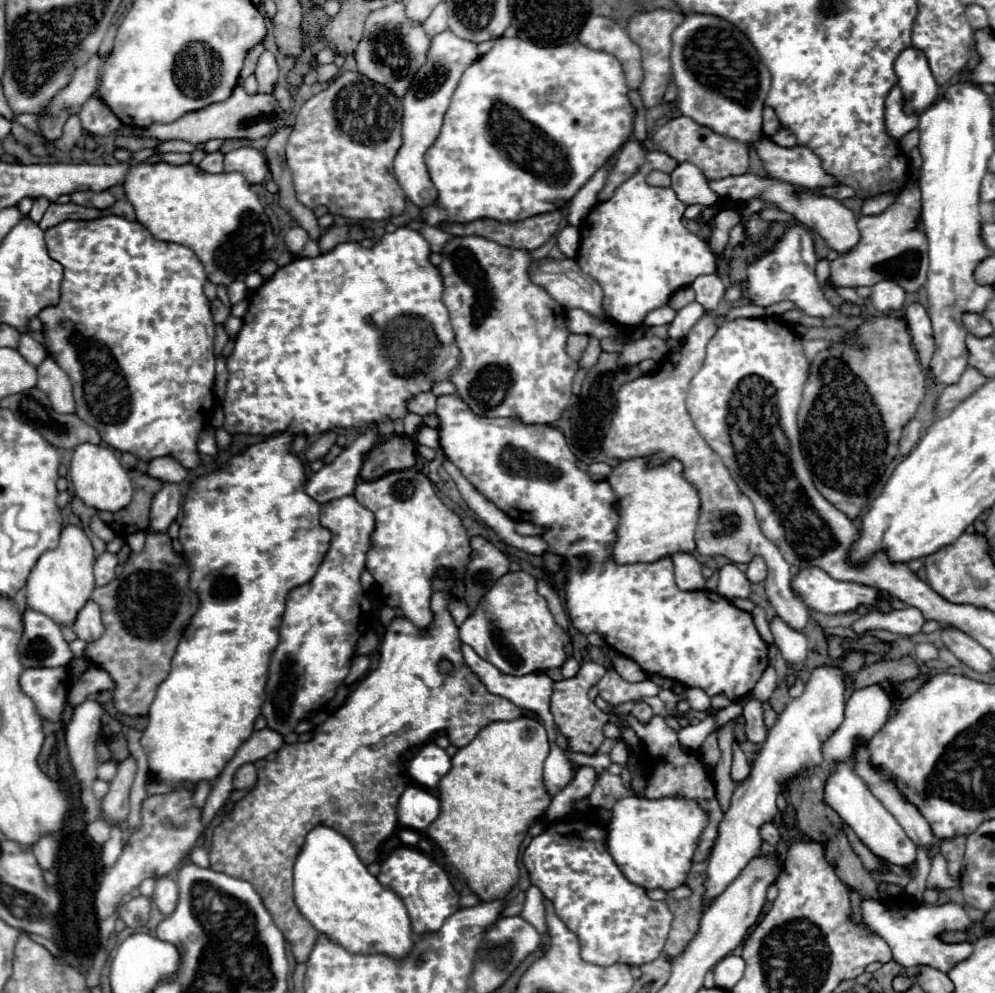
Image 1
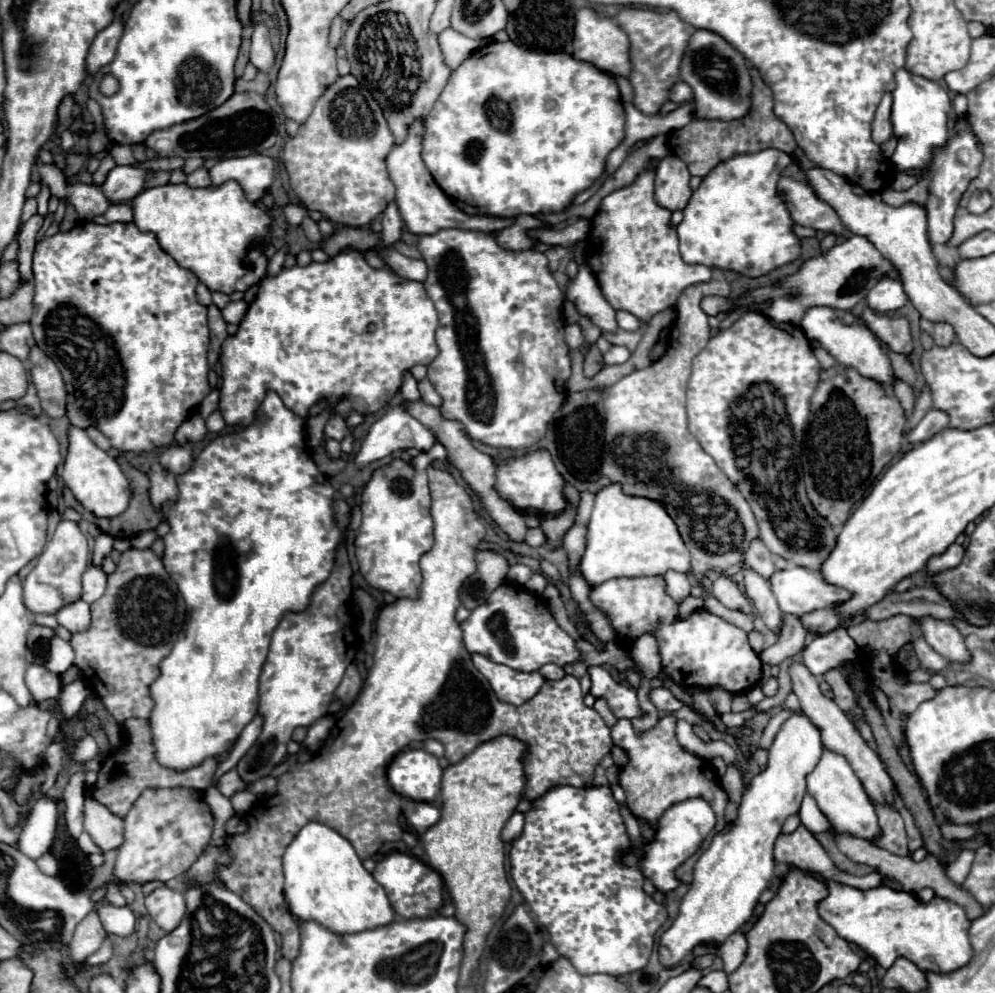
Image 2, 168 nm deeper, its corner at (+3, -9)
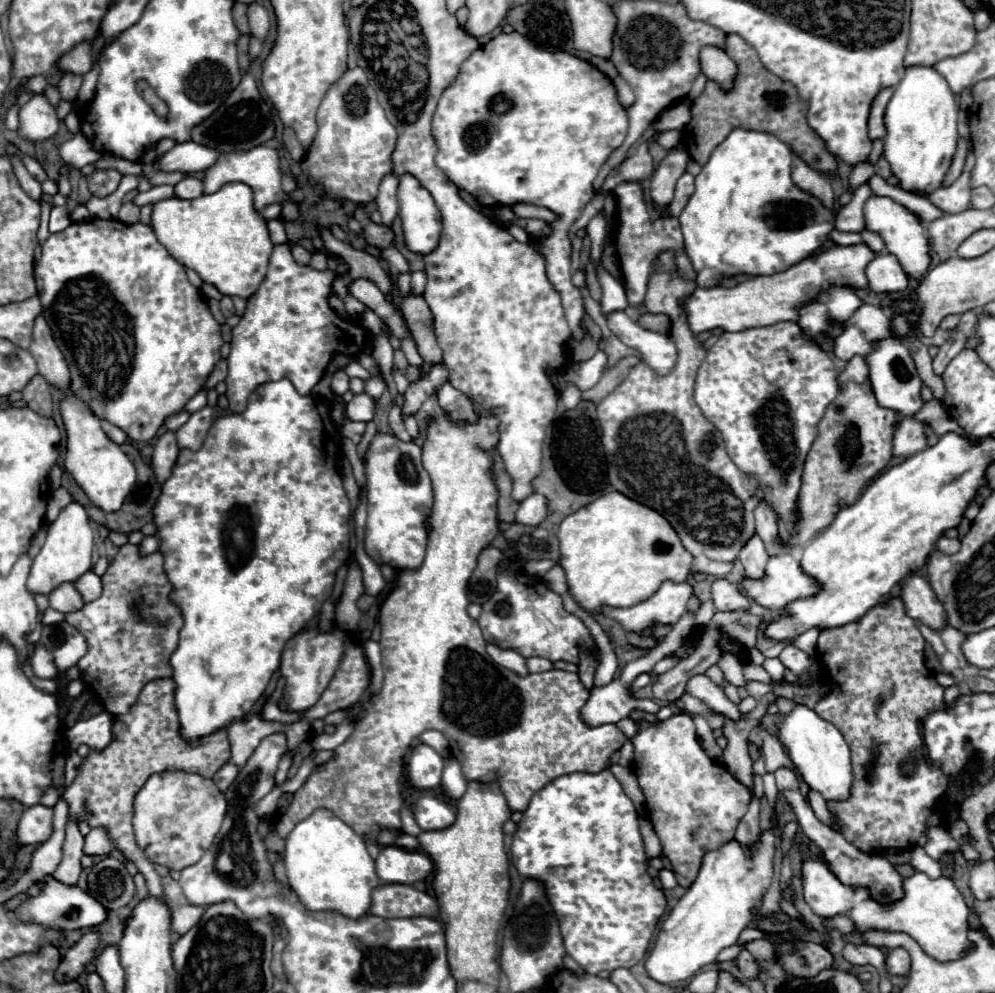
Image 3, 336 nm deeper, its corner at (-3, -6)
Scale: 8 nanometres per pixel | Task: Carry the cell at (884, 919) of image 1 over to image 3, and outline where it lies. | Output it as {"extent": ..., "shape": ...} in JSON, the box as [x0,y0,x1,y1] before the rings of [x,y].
{"extent":[802,860,968,960],"shape":[[[802,860],[802,888],[806,904],[818,916],[834,916],[846,914],[856,920],[858,928],[888,928],[894,932],[910,934],[924,952],[928,952],[936,960],[956,960],[964,956],[968,944],[968,908],[964,904],[962,894],[954,886],[954,882],[946,876],[936,880],[928,878],[924,872],[916,872],[904,882],[904,900],[900,904],[892,904],[892,908],[884,908],[876,904],[866,888],[848,888],[840,884],[840,880],[826,868],[820,860]]]}

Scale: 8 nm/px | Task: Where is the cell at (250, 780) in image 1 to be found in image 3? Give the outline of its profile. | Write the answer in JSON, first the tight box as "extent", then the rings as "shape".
{"extent":[212,762,238,792],"shape":[[[228,762],[228,764],[224,764],[224,766],[214,774],[212,780],[214,780],[214,784],[224,792],[224,790],[234,782],[236,776],[238,776],[238,768]]]}

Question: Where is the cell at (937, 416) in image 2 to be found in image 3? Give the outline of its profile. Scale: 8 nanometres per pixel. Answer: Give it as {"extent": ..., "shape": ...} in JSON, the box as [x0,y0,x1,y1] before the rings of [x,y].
{"extent":[892,418,926,458],"shape":[[[898,418],[892,436],[892,454],[898,458],[908,458],[926,448],[924,422],[916,418]]]}

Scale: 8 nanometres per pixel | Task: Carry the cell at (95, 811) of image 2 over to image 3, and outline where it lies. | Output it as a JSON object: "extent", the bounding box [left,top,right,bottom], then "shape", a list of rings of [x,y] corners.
{"extent":[84,828,114,856],"shape":[[[94,828],[84,836],[84,854],[88,856],[108,856],[114,850],[114,844],[104,828]]]}

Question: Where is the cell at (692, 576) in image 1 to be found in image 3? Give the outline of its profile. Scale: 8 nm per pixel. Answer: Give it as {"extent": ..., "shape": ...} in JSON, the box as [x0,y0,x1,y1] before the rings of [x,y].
{"extent":[602,582,692,636],"shape":[[[662,582],[662,586],[648,600],[638,602],[630,608],[606,608],[602,614],[620,622],[628,632],[650,636],[654,632],[654,626],[658,624],[674,626],[684,614],[690,596],[692,586],[688,582]]]}

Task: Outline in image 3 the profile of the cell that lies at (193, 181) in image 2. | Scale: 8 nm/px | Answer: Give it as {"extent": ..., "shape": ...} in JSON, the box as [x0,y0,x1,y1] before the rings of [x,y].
{"extent":[174,176,202,200],"shape":[[[192,176],[182,178],[182,180],[174,186],[174,196],[176,196],[176,198],[182,198],[182,200],[192,200],[192,198],[202,196],[202,180],[192,178]]]}

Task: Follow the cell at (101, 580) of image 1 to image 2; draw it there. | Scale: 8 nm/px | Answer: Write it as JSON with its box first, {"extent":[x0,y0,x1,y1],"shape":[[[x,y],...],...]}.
{"extent":[82,565,108,603],"shape":[[[90,565],[82,577],[82,599],[86,603],[98,601],[106,591],[106,583],[108,583],[106,571],[102,567]]]}

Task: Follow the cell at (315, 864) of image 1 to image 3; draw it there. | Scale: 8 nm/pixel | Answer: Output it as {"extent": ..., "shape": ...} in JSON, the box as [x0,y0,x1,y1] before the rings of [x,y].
{"extent":[284,808,380,918],"shape":[[[326,808],[314,810],[286,836],[284,864],[290,888],[310,910],[336,910],[352,918],[362,916],[370,908],[372,888],[380,884],[364,840]]]}

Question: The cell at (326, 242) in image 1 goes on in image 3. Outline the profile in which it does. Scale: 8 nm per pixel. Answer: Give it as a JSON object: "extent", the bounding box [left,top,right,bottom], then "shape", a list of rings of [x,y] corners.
{"extent":[360,212,394,250],"shape":[[[366,212],[360,216],[360,222],[362,222],[362,230],[364,230],[364,236],[366,236],[366,242],[378,250],[384,250],[388,248],[392,242],[394,242],[394,232],[390,226],[382,226],[382,224],[374,224]]]}

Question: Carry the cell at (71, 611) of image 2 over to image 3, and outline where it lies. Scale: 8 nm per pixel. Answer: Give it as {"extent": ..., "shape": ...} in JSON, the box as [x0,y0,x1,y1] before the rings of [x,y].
{"extent":[48,582,84,614],"shape":[[[64,582],[60,584],[58,588],[54,588],[50,594],[48,594],[48,600],[50,600],[50,606],[62,614],[68,614],[68,612],[74,612],[76,608],[82,608],[84,602],[80,600],[80,594],[76,592],[74,584],[70,582]]]}

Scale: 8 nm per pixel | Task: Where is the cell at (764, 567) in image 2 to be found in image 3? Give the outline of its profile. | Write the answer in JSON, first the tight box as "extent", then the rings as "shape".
{"extent":[754,500,782,554],"shape":[[[760,500],[760,504],[754,510],[756,516],[756,534],[764,540],[766,548],[770,554],[776,554],[782,550],[782,546],[776,542],[778,540],[778,522],[776,514],[772,512],[770,504],[766,500]]]}

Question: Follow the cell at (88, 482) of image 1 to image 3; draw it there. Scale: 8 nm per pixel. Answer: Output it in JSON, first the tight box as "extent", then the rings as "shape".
{"extent":[60,394,136,512],"shape":[[[66,394],[60,400],[60,412],[66,428],[66,458],[64,468],[82,486],[86,496],[104,512],[116,512],[136,482],[136,470],[130,458],[114,444],[100,426],[100,418],[90,412],[84,400]]]}

